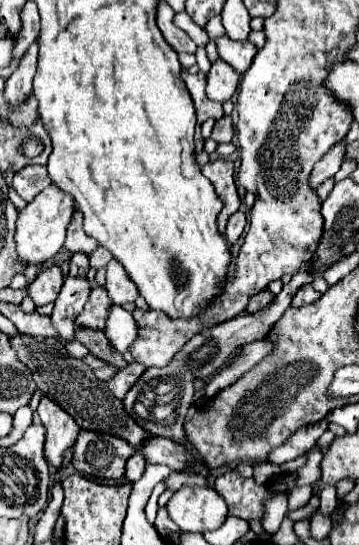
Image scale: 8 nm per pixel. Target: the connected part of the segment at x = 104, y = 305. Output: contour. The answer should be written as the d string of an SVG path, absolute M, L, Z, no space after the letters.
M93 287L89 301L87 301L85 309L79 313L75 323L83 325L83 327L91 327L91 329L103 329L111 307L113 307L113 301L109 301L105 287Z

